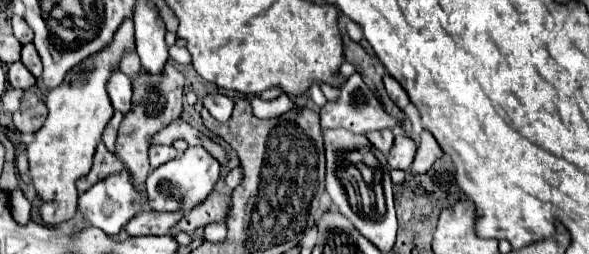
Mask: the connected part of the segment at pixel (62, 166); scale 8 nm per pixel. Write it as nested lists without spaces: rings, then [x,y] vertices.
[[[125,20],[115,32],[113,40],[103,50],[73,66],[67,72],[65,80],[47,94],[45,104],[49,116],[43,128],[35,134],[35,140],[27,146],[31,180],[43,200],[39,212],[47,224],[61,224],[73,218],[77,212],[79,192],[75,188],[75,182],[91,170],[95,148],[103,136],[107,122],[115,112],[107,94],[107,82],[111,74],[119,68],[123,54],[131,50],[135,50],[135,30],[133,22]]]

